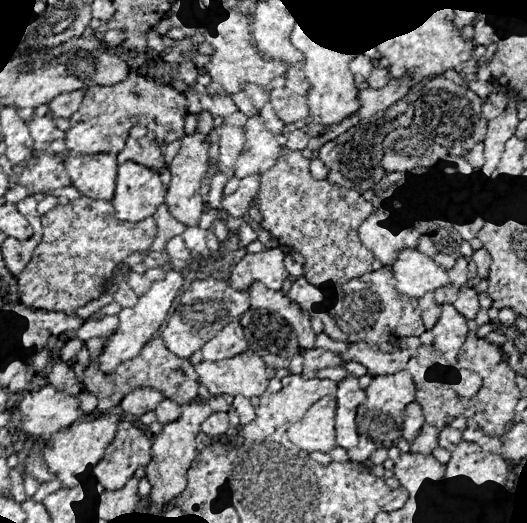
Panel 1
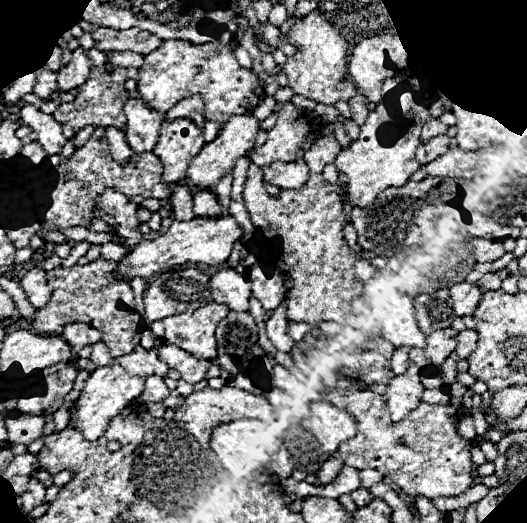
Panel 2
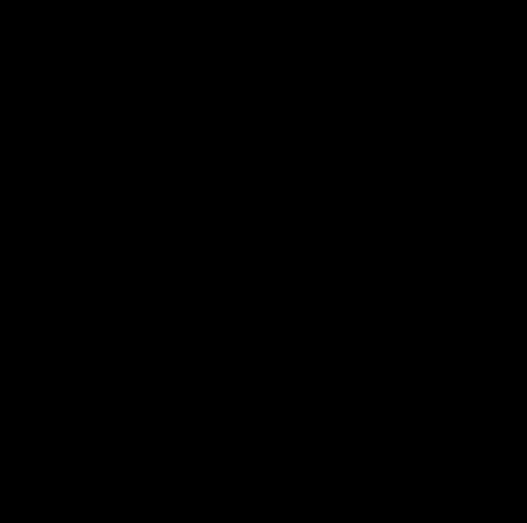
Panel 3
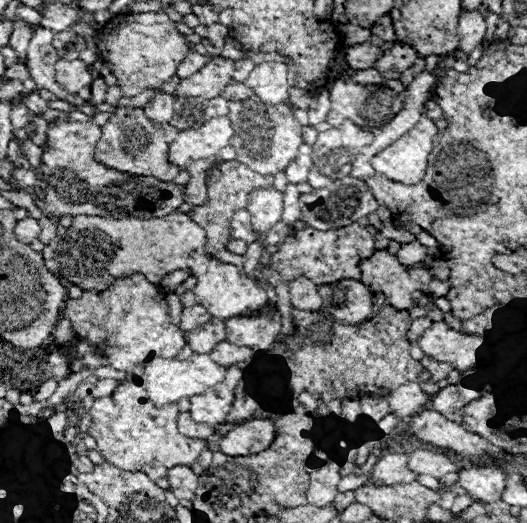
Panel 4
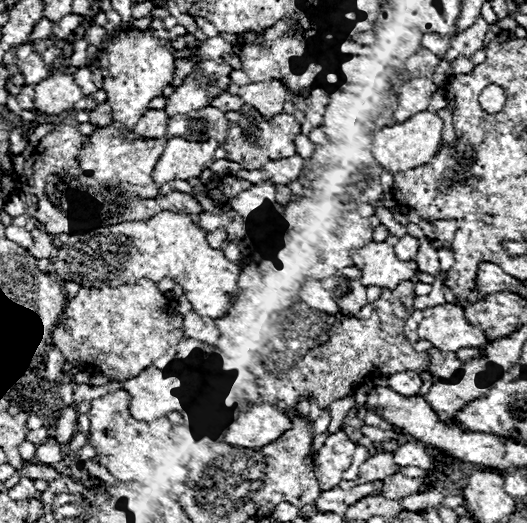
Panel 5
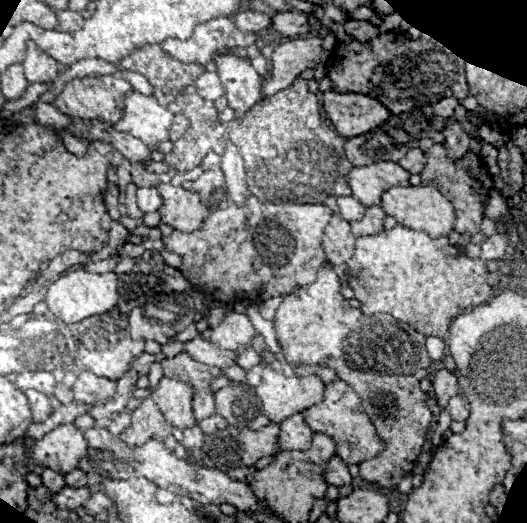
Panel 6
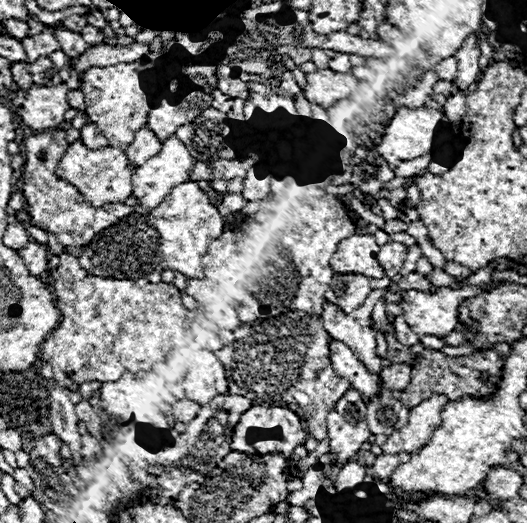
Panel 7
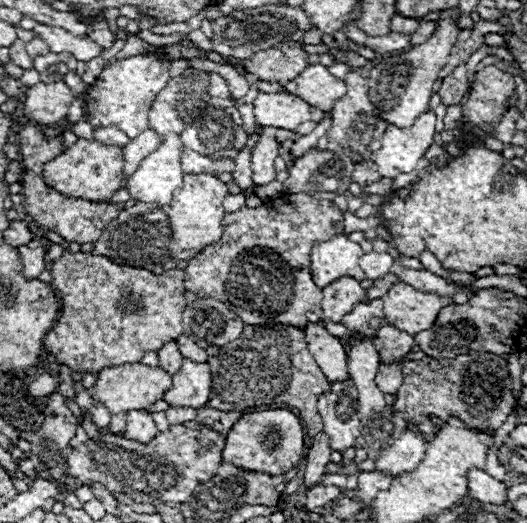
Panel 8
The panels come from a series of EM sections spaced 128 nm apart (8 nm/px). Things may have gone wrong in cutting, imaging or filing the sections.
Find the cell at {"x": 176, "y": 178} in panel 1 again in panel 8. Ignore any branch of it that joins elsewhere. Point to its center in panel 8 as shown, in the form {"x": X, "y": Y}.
{"x": 133, "y": 387}

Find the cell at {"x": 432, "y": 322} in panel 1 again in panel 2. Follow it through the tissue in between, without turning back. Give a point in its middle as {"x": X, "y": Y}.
{"x": 398, "y": 361}

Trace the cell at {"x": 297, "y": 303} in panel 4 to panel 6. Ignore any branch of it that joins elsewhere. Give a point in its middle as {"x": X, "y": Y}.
{"x": 232, "y": 165}

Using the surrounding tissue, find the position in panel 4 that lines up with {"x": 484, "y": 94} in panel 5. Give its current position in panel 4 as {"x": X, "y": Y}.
{"x": 480, "y": 102}

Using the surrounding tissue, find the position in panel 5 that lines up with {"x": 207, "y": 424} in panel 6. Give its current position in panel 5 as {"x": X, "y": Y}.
{"x": 230, "y": 100}

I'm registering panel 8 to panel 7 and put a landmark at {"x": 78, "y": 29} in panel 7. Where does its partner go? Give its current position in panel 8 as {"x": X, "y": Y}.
{"x": 84, "y": 22}

